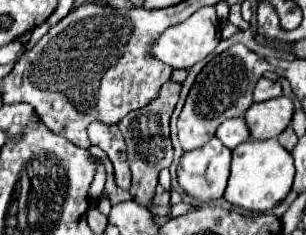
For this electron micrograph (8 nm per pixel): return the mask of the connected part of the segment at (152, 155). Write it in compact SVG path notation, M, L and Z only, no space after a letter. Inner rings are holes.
M166 82L160 90L160 96L154 102L150 102L142 110L130 112L118 124L118 128L126 140L126 146L128 146L128 164L132 170L130 194L138 204L142 204L146 208L152 204L154 188L158 184L158 172L172 164L172 142L170 142L168 126L170 126L170 116L172 116L174 106L180 96L180 88L182 88L182 84L178 84L178 82Z

